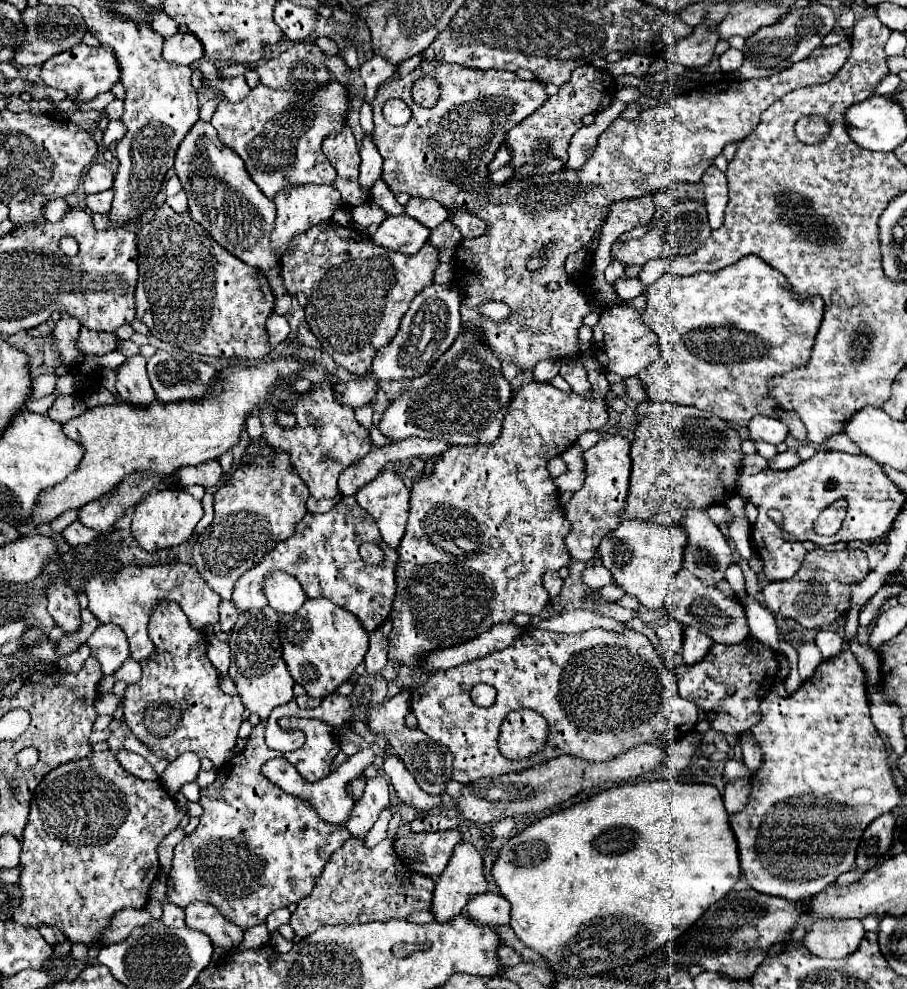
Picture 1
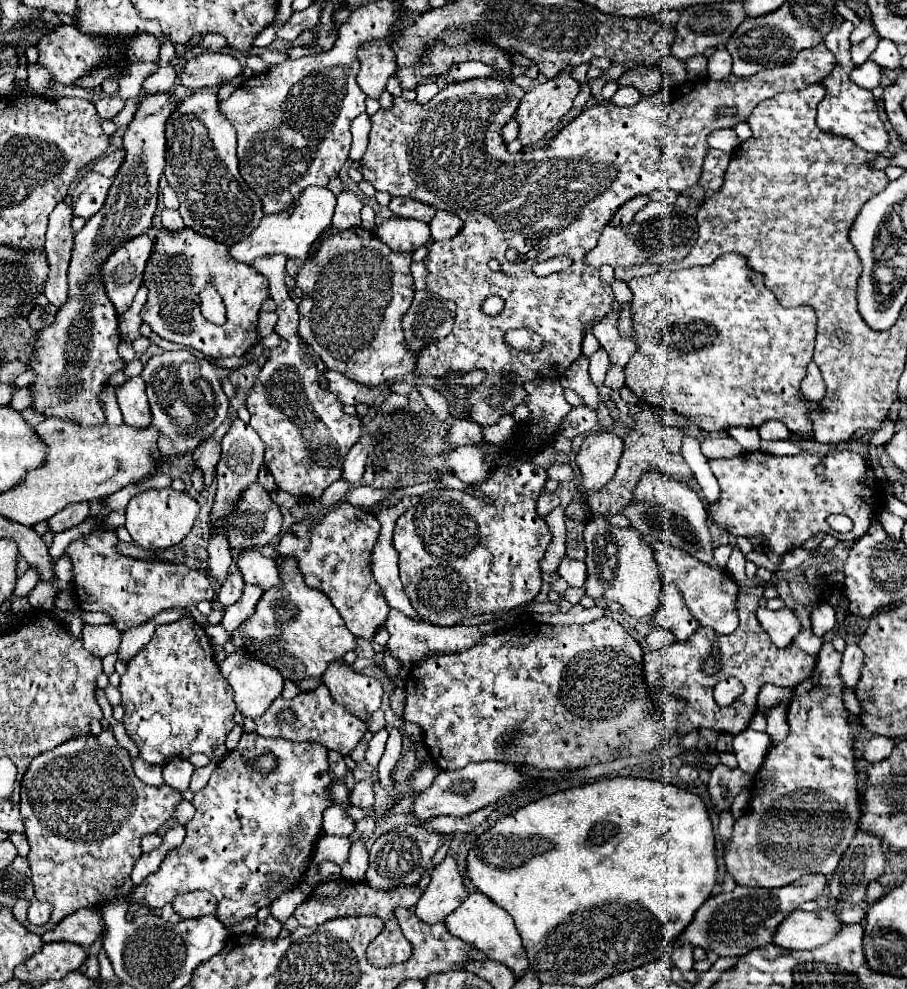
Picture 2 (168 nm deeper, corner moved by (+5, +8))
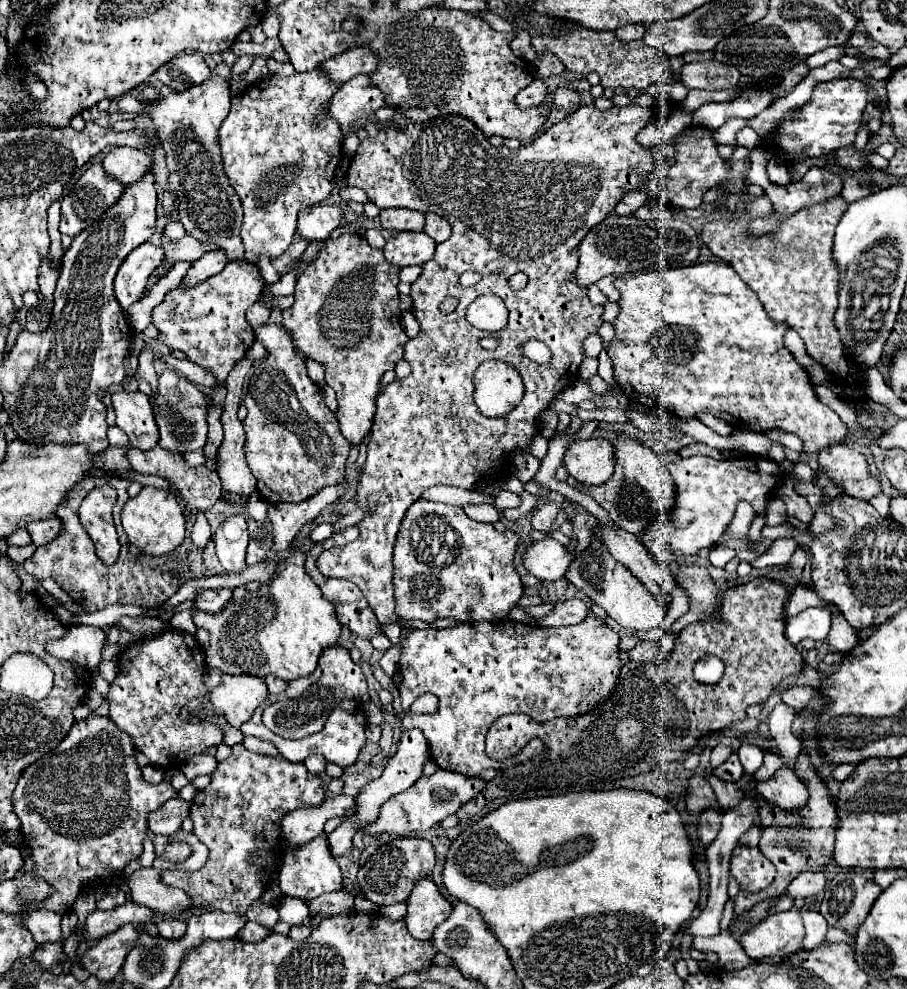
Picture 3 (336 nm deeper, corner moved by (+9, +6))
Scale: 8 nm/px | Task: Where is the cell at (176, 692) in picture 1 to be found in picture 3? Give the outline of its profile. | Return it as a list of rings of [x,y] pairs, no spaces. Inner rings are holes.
[[[173,628],[161,632],[151,640],[135,642],[119,654],[119,674],[111,682],[107,692],[109,718],[133,738],[135,748],[143,752],[153,766],[157,768],[181,766],[187,758],[203,754],[207,748],[221,744],[223,730],[219,728],[217,722],[205,720],[207,710],[203,698],[209,694],[209,690],[203,684],[203,674],[205,674],[205,656],[195,636]]]

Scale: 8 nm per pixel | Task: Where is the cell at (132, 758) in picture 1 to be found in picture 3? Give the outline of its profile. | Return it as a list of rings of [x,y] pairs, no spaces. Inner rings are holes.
[[[145,766],[143,768],[143,780],[149,784],[159,784],[163,780],[163,772],[155,766]]]

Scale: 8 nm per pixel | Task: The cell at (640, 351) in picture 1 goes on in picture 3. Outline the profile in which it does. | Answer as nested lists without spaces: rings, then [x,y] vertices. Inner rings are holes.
[[[597,334],[587,336],[585,342],[583,342],[583,354],[589,356],[589,358],[597,358],[599,352],[601,352],[601,344],[603,344],[603,340]]]

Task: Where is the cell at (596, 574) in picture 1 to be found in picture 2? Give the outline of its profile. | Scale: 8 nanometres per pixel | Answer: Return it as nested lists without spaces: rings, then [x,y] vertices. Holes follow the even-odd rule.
[[[563,558],[557,572],[559,572],[559,576],[561,576],[569,586],[583,586],[583,584],[585,584],[585,578],[587,578],[585,562],[581,562],[581,560]]]

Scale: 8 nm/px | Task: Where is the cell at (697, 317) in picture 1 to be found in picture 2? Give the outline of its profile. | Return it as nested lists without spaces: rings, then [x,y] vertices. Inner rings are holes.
[[[723,254],[711,266],[695,266],[695,268],[689,268],[689,270],[679,270],[679,272],[659,270],[659,272],[651,274],[651,276],[633,278],[629,282],[629,286],[631,286],[631,292],[633,292],[633,300],[631,300],[631,306],[633,306],[633,328],[635,328],[639,350],[637,350],[637,354],[633,354],[633,358],[625,366],[625,376],[627,376],[625,378],[625,386],[641,402],[663,406],[663,408],[687,414],[691,418],[697,418],[697,424],[701,424],[701,428],[707,430],[707,432],[723,430],[723,428],[729,428],[729,426],[757,428],[759,424],[763,424],[767,420],[779,420],[791,432],[805,434],[805,436],[811,438],[813,428],[811,428],[811,422],[807,420],[807,412],[815,404],[803,402],[801,400],[801,392],[799,392],[799,384],[807,374],[807,364],[813,358],[815,320],[817,320],[817,316],[815,316],[815,310],[811,306],[795,306],[795,308],[781,306],[777,302],[777,298],[773,298],[773,292],[767,290],[761,274],[757,274],[755,270],[749,270],[749,266],[745,266],[745,258],[741,258],[741,254]]]

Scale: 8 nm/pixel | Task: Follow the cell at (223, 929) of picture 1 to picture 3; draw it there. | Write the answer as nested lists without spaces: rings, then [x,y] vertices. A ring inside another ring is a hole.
[[[155,868],[135,870],[127,884],[137,904],[145,904],[147,908],[167,916],[175,916],[191,904],[191,898],[183,890],[161,884],[161,872]]]

